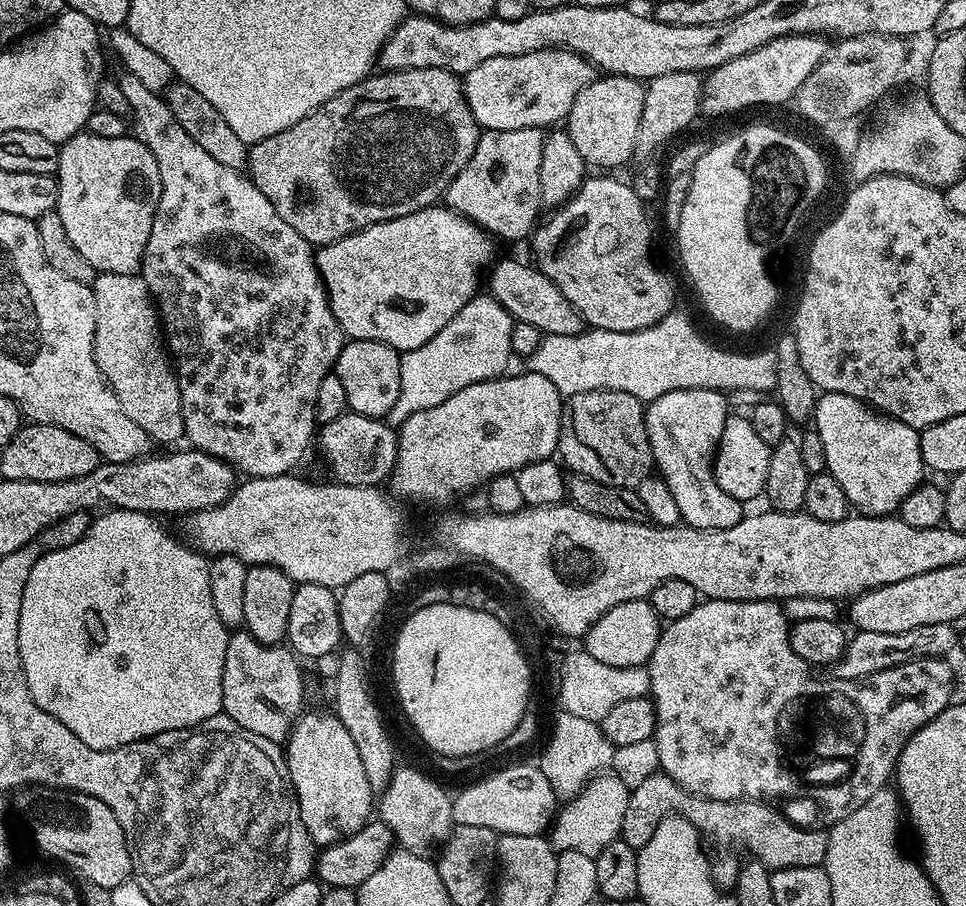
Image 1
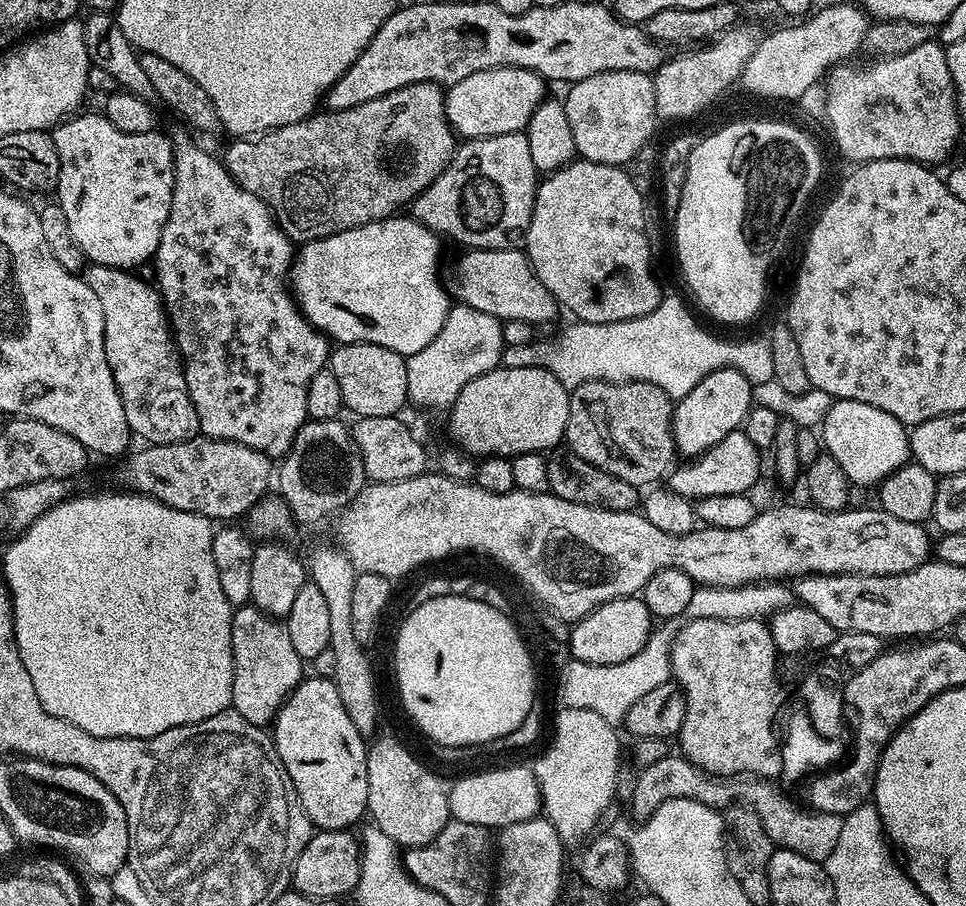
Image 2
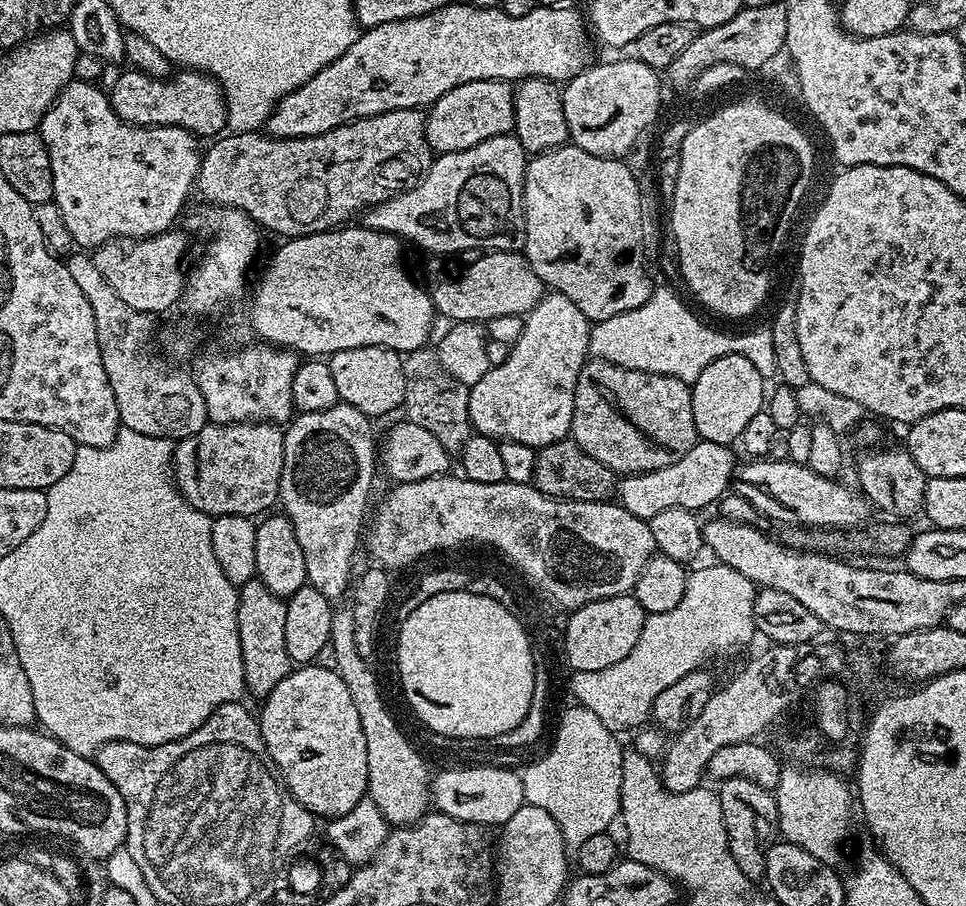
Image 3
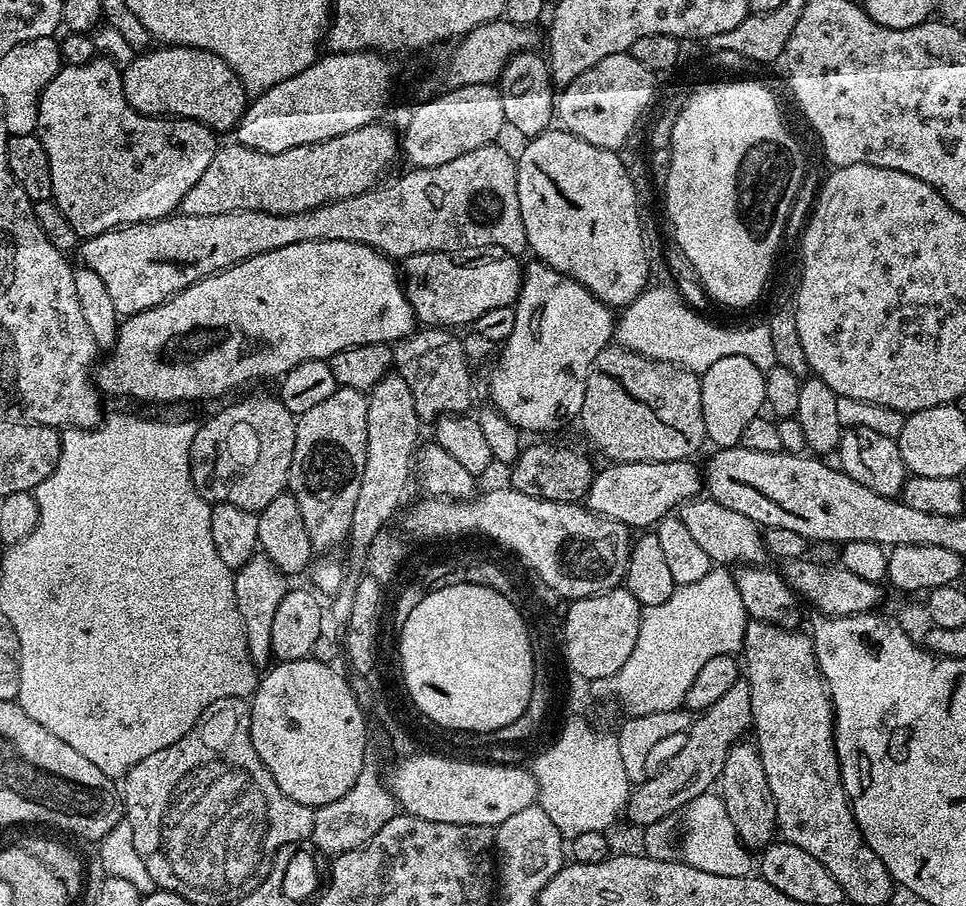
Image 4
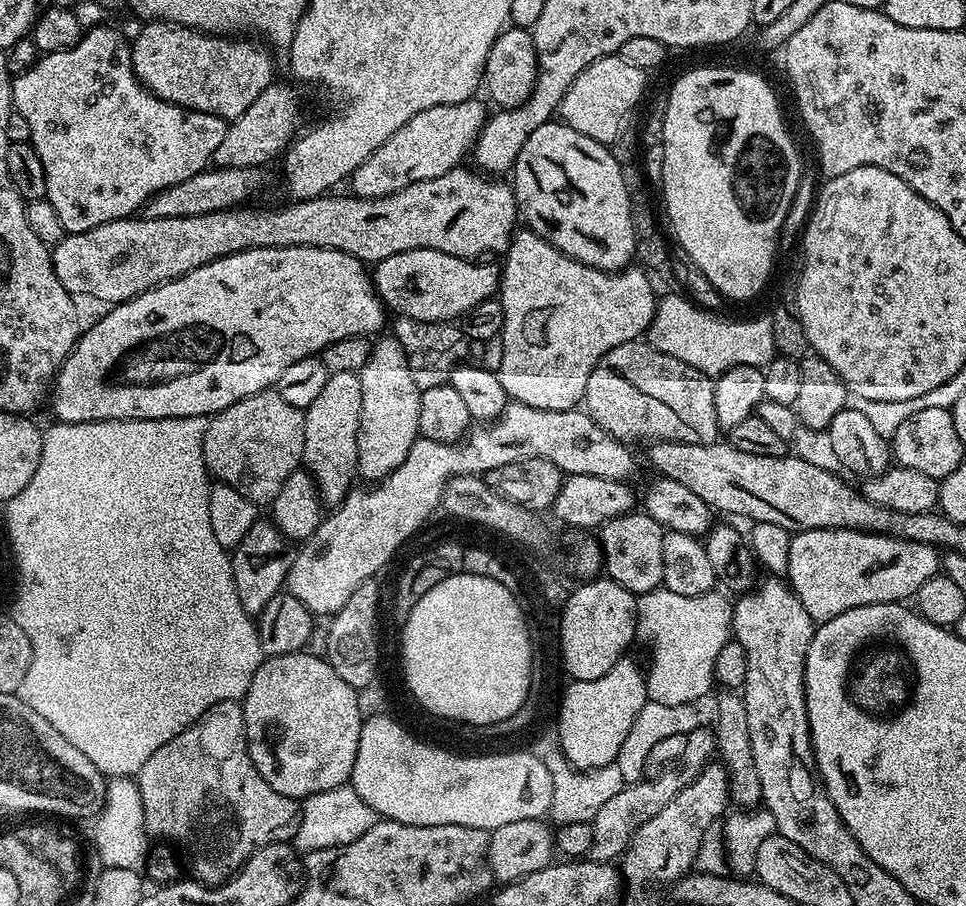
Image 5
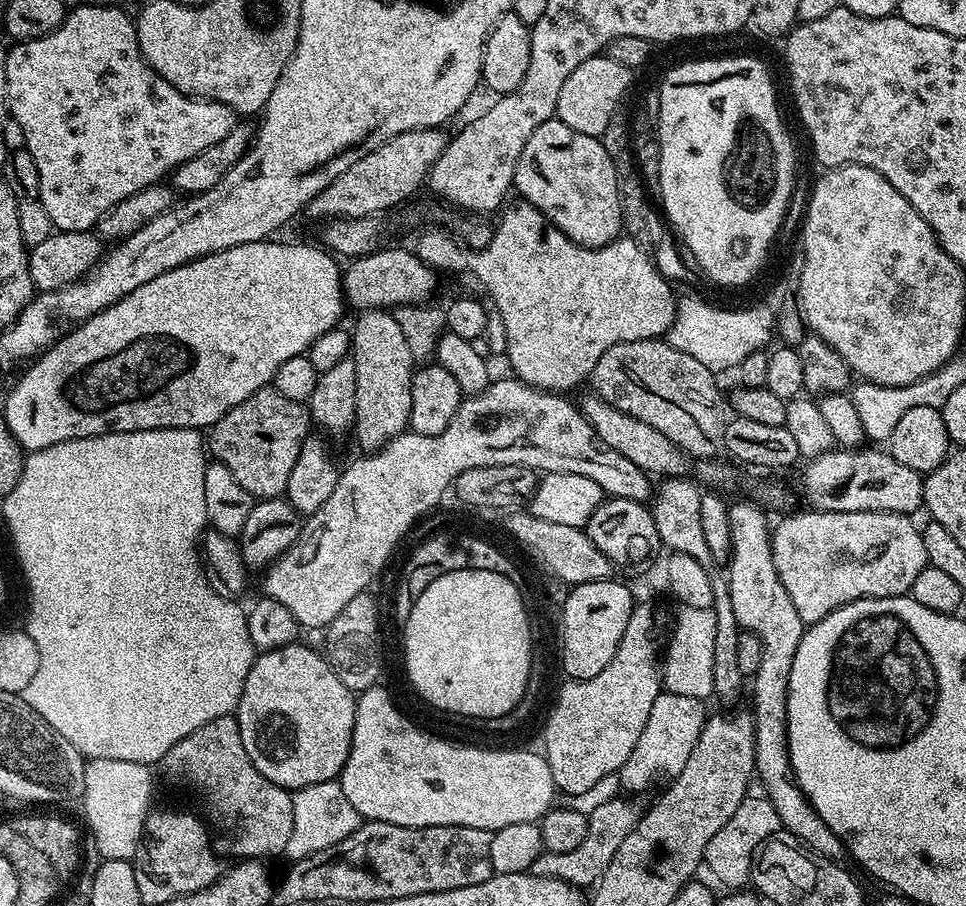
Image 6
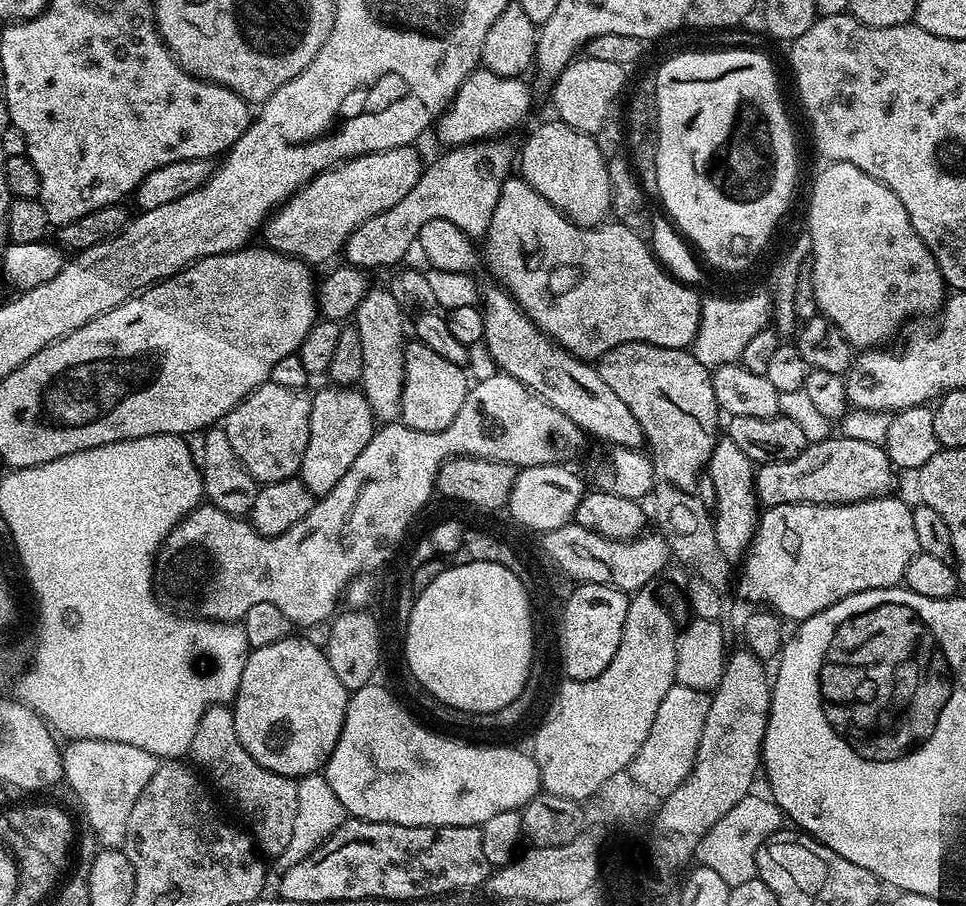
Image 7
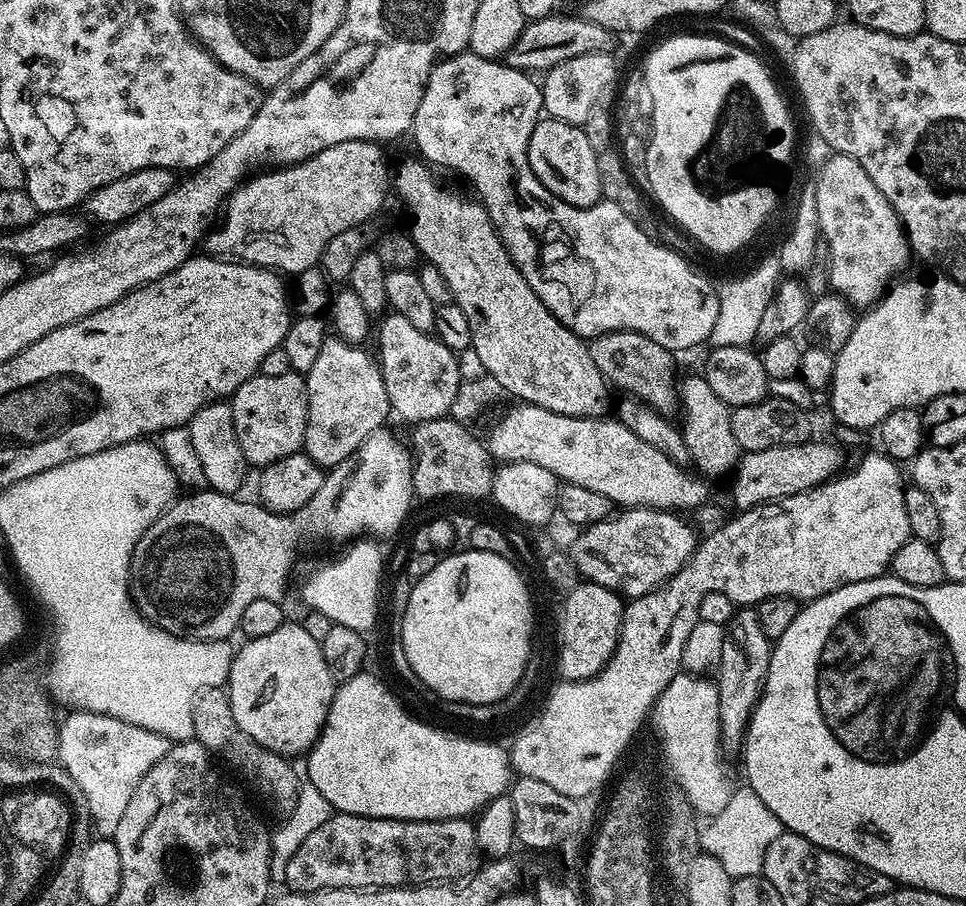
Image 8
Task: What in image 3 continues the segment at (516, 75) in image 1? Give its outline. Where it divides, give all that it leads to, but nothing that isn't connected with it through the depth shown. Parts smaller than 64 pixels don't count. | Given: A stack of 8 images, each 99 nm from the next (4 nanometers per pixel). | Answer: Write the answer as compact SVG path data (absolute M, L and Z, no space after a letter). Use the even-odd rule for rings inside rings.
M506 80L466 82L438 98L427 109L424 122L426 138L433 153L461 152L486 138L511 133L514 129L514 88Z

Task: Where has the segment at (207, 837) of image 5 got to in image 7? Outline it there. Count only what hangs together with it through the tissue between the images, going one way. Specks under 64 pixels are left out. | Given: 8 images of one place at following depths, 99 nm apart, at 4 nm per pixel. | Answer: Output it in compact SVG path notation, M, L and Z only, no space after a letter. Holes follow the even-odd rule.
M214 704L204 711L198 730L194 730L190 760L210 784L212 779L213 789L216 787L222 795L232 799L233 806L244 815L243 823L257 849L268 858L280 856L294 831L294 818L298 815L298 786L293 777L274 774L274 770L266 770L246 754L246 746L238 742L234 730L231 707Z

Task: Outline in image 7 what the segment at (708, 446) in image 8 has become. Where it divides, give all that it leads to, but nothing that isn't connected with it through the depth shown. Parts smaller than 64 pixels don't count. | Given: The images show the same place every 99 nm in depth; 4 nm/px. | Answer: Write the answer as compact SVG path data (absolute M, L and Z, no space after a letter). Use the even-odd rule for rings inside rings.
M727 438L717 439L712 453L708 458L706 473L714 482L714 498L716 505L712 525L714 534L718 538L718 550L730 562L743 561L744 554L748 550L748 543L756 532L758 519L758 501L756 499L756 468L734 442Z

